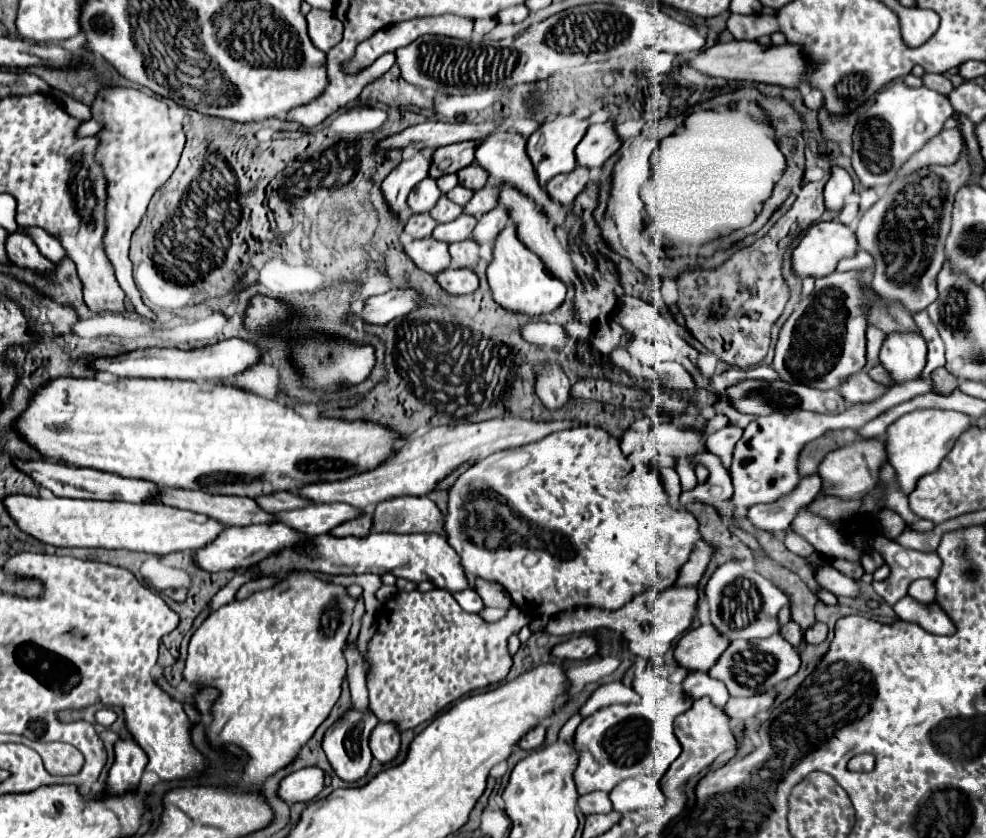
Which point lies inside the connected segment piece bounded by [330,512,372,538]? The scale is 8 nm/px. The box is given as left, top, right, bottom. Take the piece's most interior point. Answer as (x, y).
(361, 526)

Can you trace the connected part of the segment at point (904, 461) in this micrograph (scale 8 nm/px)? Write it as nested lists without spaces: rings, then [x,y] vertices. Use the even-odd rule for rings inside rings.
[[[922,410],[922,412],[910,412],[902,418],[898,418],[886,432],[886,456],[888,464],[896,472],[896,482],[900,490],[908,496],[914,490],[914,484],[924,474],[930,474],[938,468],[946,452],[954,446],[956,438],[970,426],[970,418],[962,412],[934,412],[934,410]]]

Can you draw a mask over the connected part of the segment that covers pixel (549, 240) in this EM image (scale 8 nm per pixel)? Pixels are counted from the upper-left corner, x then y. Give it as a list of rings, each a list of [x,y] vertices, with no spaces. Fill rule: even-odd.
[[[498,184],[502,188],[500,192],[500,206],[504,208],[510,208],[510,218],[512,222],[516,224],[518,228],[518,236],[520,240],[532,250],[532,252],[538,252],[538,256],[542,256],[542,260],[546,260],[546,266],[550,266],[550,270],[554,272],[554,276],[562,278],[564,284],[574,284],[580,274],[576,272],[576,266],[566,250],[566,244],[558,238],[558,234],[554,232],[554,228],[550,228],[550,220],[546,220],[546,216],[542,216],[542,212],[534,206],[534,202],[526,200],[526,196],[522,196],[518,190],[510,188],[508,184]]]

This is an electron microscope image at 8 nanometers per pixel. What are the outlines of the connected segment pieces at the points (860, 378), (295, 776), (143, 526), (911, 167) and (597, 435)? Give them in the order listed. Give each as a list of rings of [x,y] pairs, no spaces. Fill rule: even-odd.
[[[856,372],[854,376],[842,380],[838,392],[846,404],[860,404],[860,402],[872,402],[880,398],[886,392],[886,388],[870,380],[866,372]]]
[[[302,768],[298,772],[288,774],[280,784],[276,794],[286,804],[296,802],[310,802],[318,796],[318,792],[324,788],[324,772],[320,768]]]
[[[26,494],[6,496],[2,504],[22,532],[34,536],[44,544],[68,548],[124,548],[162,556],[170,552],[192,552],[194,548],[202,548],[202,544],[214,540],[214,536],[218,536],[218,532],[222,532],[224,528],[208,516],[162,504],[72,500],[56,496],[44,498]]]
[[[954,128],[954,130],[942,130],[938,136],[934,136],[920,152],[916,152],[908,164],[904,164],[898,172],[898,176],[904,176],[904,174],[910,174],[910,172],[916,172],[924,166],[930,166],[930,164],[938,164],[938,166],[950,166],[958,160],[960,152],[962,152],[962,146],[964,146],[964,140],[962,140],[962,134]]]
[[[574,428],[574,430],[564,430],[564,432],[554,432],[534,444],[528,446],[520,446],[520,448],[510,448],[510,450],[500,450],[488,458],[484,458],[482,462],[474,464],[472,468],[468,468],[464,474],[458,476],[458,480],[454,482],[454,486],[448,490],[448,516],[444,522],[444,532],[446,532],[446,540],[448,544],[458,552],[460,556],[460,564],[466,572],[482,578],[482,580],[490,580],[490,582],[498,582],[506,588],[506,592],[510,594],[512,602],[524,610],[530,618],[534,616],[556,616],[564,610],[570,608],[602,608],[602,610],[618,610],[624,604],[628,604],[636,594],[642,594],[650,588],[654,590],[666,590],[672,588],[678,580],[678,572],[680,568],[688,562],[690,552],[694,550],[696,542],[700,540],[700,530],[698,530],[698,520],[692,512],[688,512],[686,508],[674,508],[668,502],[668,494],[664,492],[660,474],[656,474],[654,468],[646,470],[644,474],[634,474],[634,468],[628,464],[626,456],[620,450],[620,440],[614,438],[612,434],[608,434],[602,428]],[[478,484],[482,484],[482,488],[494,488],[494,492],[488,490],[472,490],[468,494],[468,516],[462,522],[462,496],[466,496],[466,488],[478,488]]]

